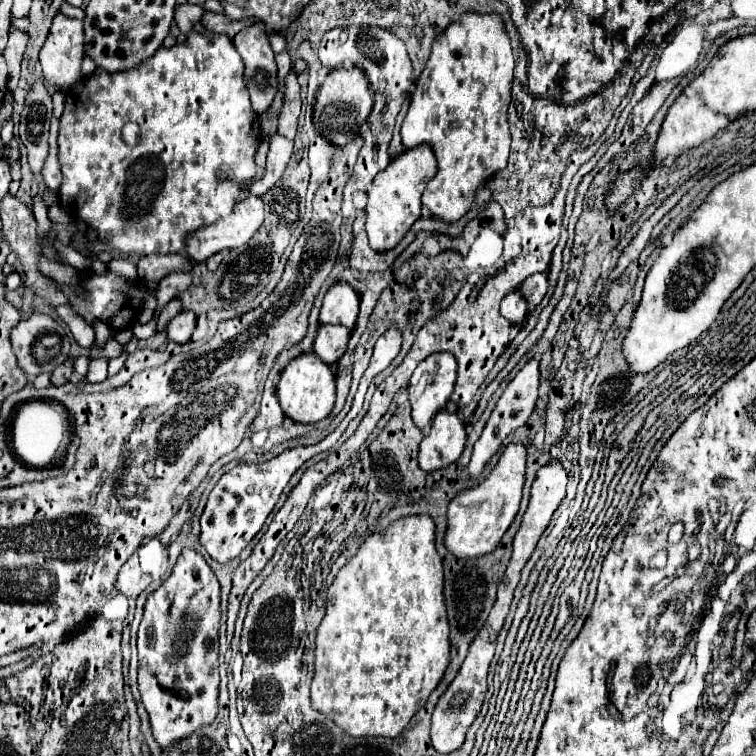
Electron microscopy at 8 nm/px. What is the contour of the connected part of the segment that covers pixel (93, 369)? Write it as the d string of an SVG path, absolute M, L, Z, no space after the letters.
M93 359L89 365L87 381L89 383L101 383L103 379L107 379L107 359Z

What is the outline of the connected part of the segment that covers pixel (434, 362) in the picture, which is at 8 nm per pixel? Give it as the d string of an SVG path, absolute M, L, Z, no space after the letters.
M449 353L427 357L409 381L411 417L419 429L427 429L437 411L445 407L457 379L457 361Z

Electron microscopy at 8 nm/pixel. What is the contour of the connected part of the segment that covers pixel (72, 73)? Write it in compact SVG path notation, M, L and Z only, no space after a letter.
M57 11L49 35L39 53L47 85L59 85L63 91L67 91L77 79L81 79L83 55L83 21Z

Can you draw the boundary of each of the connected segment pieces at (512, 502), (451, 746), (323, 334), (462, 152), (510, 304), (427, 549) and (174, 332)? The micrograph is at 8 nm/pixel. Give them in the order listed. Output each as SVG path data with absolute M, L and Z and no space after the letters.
M509 443L495 469L489 473L489 477L481 485L467 489L461 495L457 495L457 499L453 499L447 513L449 529L445 535L445 547L453 555L459 555L459 559L477 557L491 553L499 545L503 533L509 529L519 511L521 491L525 483L525 463L527 463L525 445Z
M509 565L507 571L503 575L499 593L497 593L497 603L493 605L493 611L489 613L489 619L485 623L485 627L479 631L477 639L471 643L469 647L469 655L461 667L461 671L457 673L457 677L453 679L453 683L447 687L447 691L443 693L443 697L439 699L435 711L433 711L433 725L431 725L431 743L435 747L435 751L439 753L451 753L455 749L459 749L465 741L465 733L471 727L471 723L475 721L475 717L481 711L481 705L485 701L485 693L487 693L487 673L489 673L489 663L493 659L495 653L495 643L497 643L497 635L505 623L505 617L509 613Z
M321 325L313 343L315 353L329 365L337 363L347 349L351 331L341 325Z
M465 13L435 39L427 67L415 83L417 87L411 95L411 105L401 127L401 141L405 149L419 145L429 145L433 149L439 171L423 193L423 207L427 207L433 217L443 223L455 223L461 219L471 209L475 191L485 185L489 177L507 167L511 145L507 109L511 101L513 65L515 61L511 43L505 35L505 29L501 27L499 15Z
M519 289L507 293L505 299L501 301L501 315L505 315L505 319L509 319L511 323L523 323L527 311L529 311L529 305Z
M409 515L393 521L387 529L375 531L365 539L359 547L357 555L337 573L333 585L327 595L327 613L317 629L317 649L315 649L315 677L311 685L313 707L329 715L337 725L341 725L353 737L397 737L417 709L429 699L433 689L439 685L445 669L451 661L451 645L449 645L449 623L443 599L443 563L435 549L435 521L429 515Z
M181 311L175 319L171 319L171 323L167 325L167 333L171 341L177 343L187 343L191 339L191 333L195 329L197 323L197 315L193 311Z

